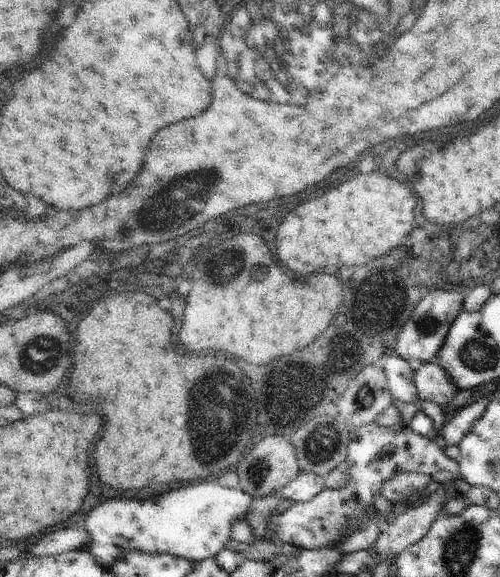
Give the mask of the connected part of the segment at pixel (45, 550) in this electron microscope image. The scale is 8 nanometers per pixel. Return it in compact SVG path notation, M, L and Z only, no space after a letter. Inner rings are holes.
M68 527L62 531L48 533L38 543L26 549L32 557L54 557L68 551L90 551L90 531L82 527Z

